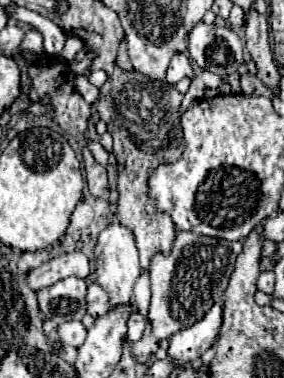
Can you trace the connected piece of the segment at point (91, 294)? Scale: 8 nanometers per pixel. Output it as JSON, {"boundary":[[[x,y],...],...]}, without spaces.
{"boundary":[[[91,283],[87,287],[87,313],[97,319],[107,311],[109,311],[109,295],[105,295],[105,289],[99,283]]]}

